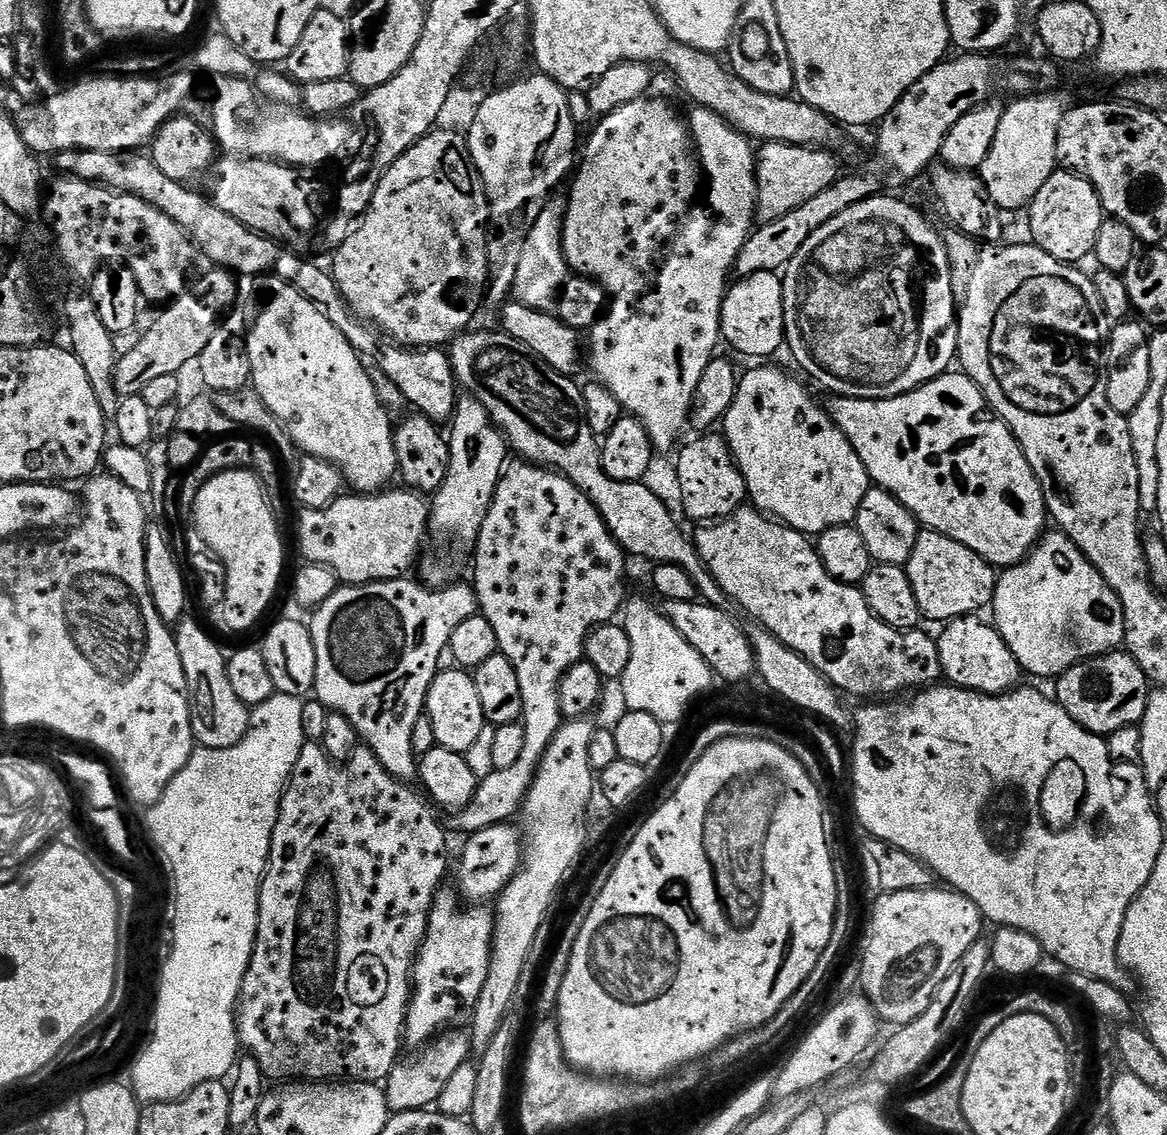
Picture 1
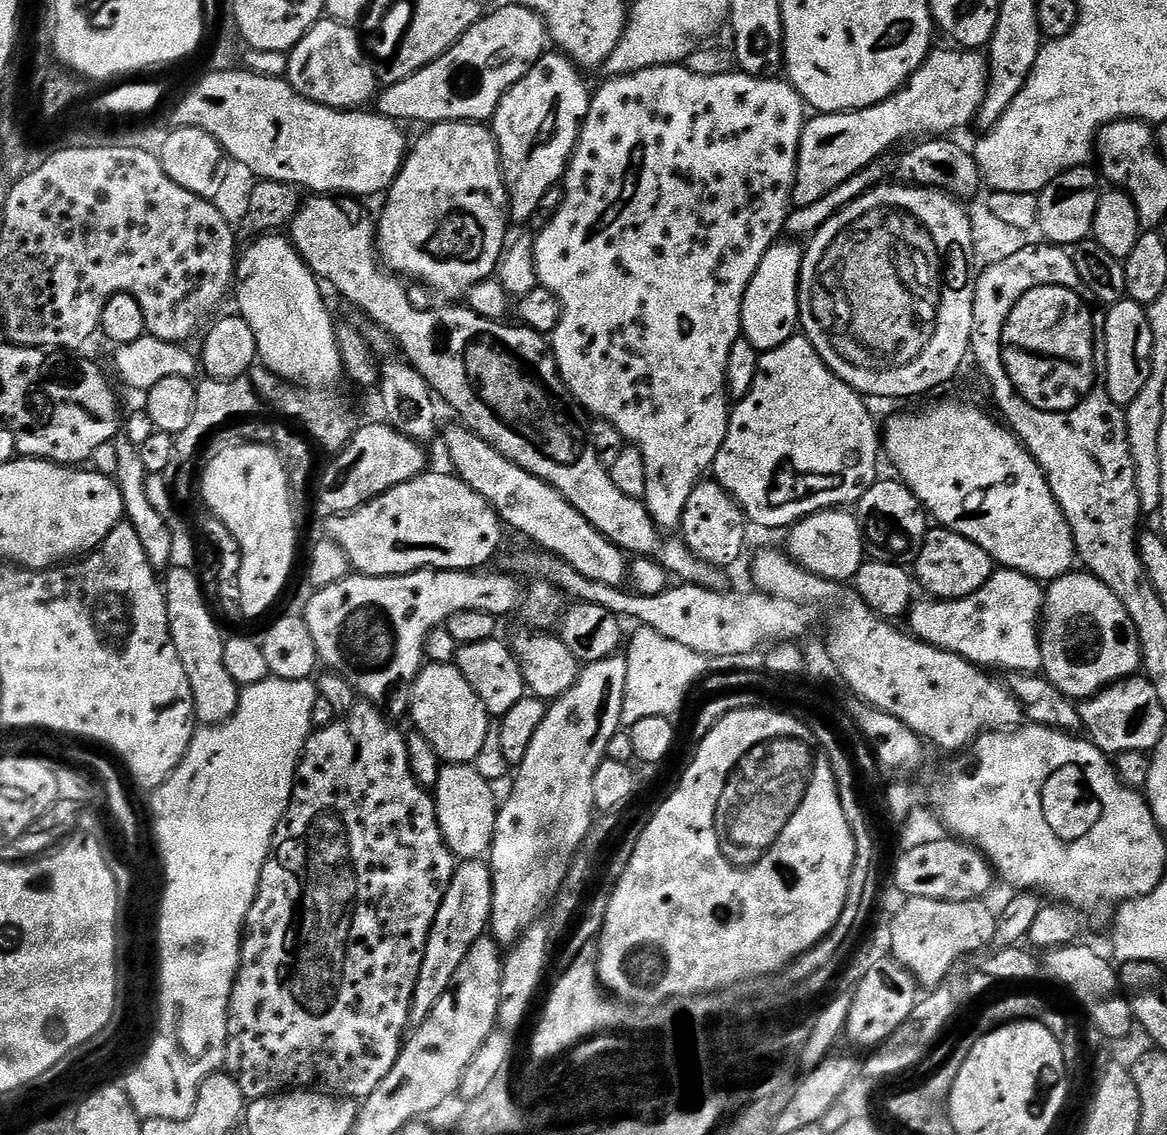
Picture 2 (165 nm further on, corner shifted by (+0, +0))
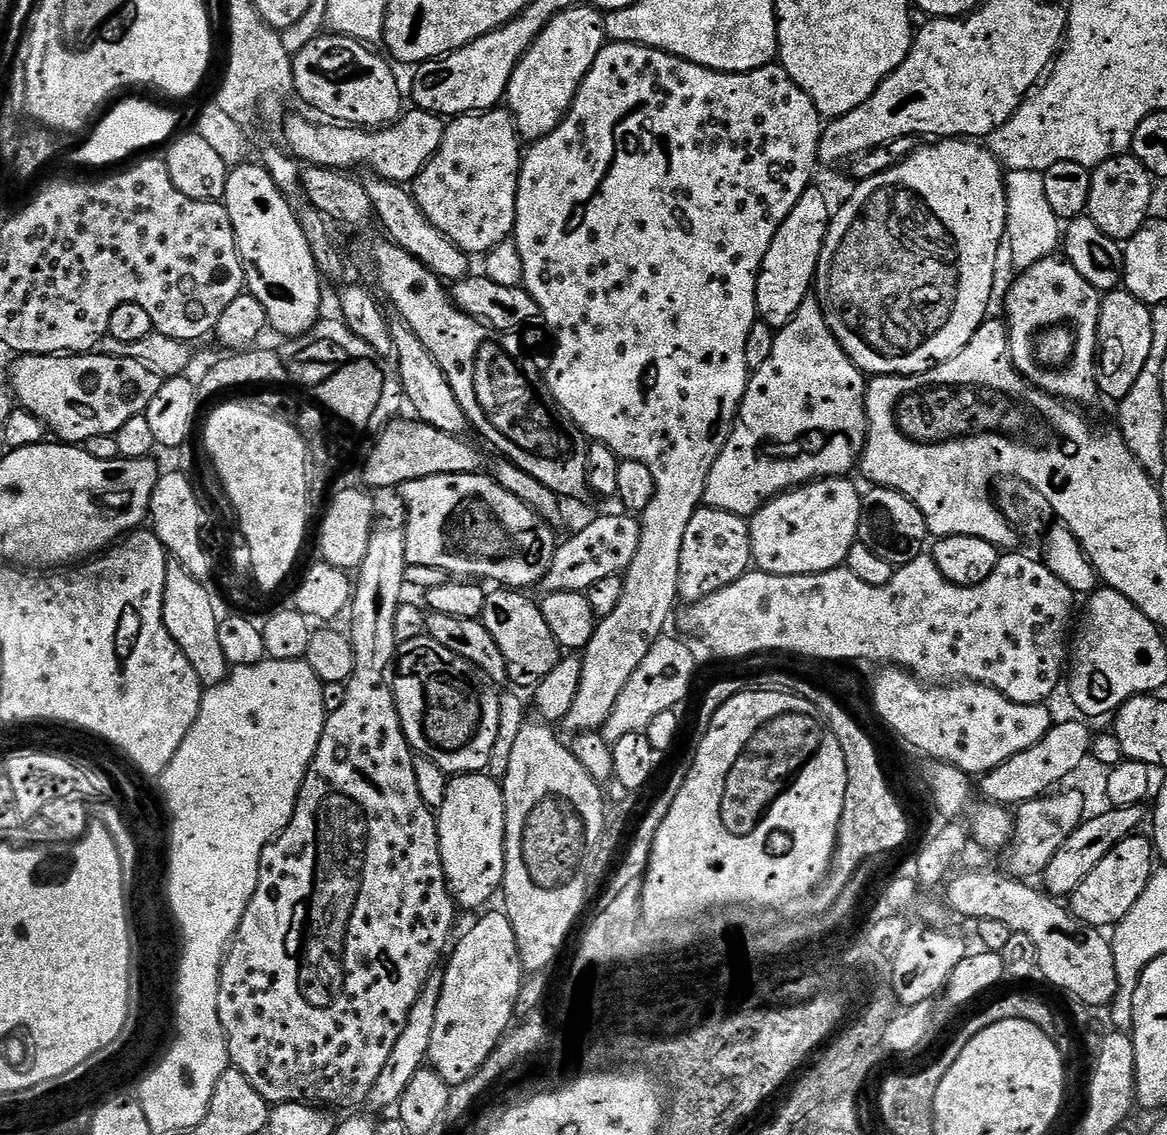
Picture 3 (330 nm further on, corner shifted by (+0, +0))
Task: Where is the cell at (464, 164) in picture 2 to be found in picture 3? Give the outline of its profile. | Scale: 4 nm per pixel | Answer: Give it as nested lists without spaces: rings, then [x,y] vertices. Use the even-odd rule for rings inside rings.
[[[497,106],[487,112],[479,114],[469,114],[466,116],[457,116],[444,129],[442,146],[434,154],[432,161],[421,170],[420,175],[414,181],[414,195],[416,202],[424,217],[432,223],[450,242],[454,242],[464,252],[473,257],[480,258],[491,252],[494,246],[509,239],[513,235],[516,226],[516,191],[518,190],[518,181],[520,180],[520,165],[522,163],[522,141],[520,133],[516,131],[516,124],[512,121],[512,113],[507,107]]]

